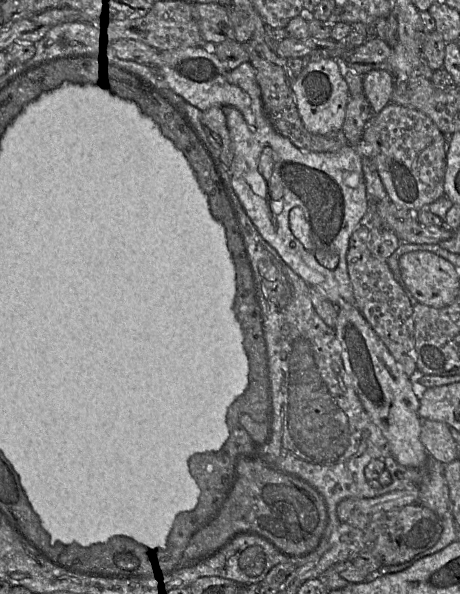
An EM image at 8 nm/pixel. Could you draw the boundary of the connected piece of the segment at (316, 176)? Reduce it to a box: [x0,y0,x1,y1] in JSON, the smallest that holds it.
[222,61,372,307]

